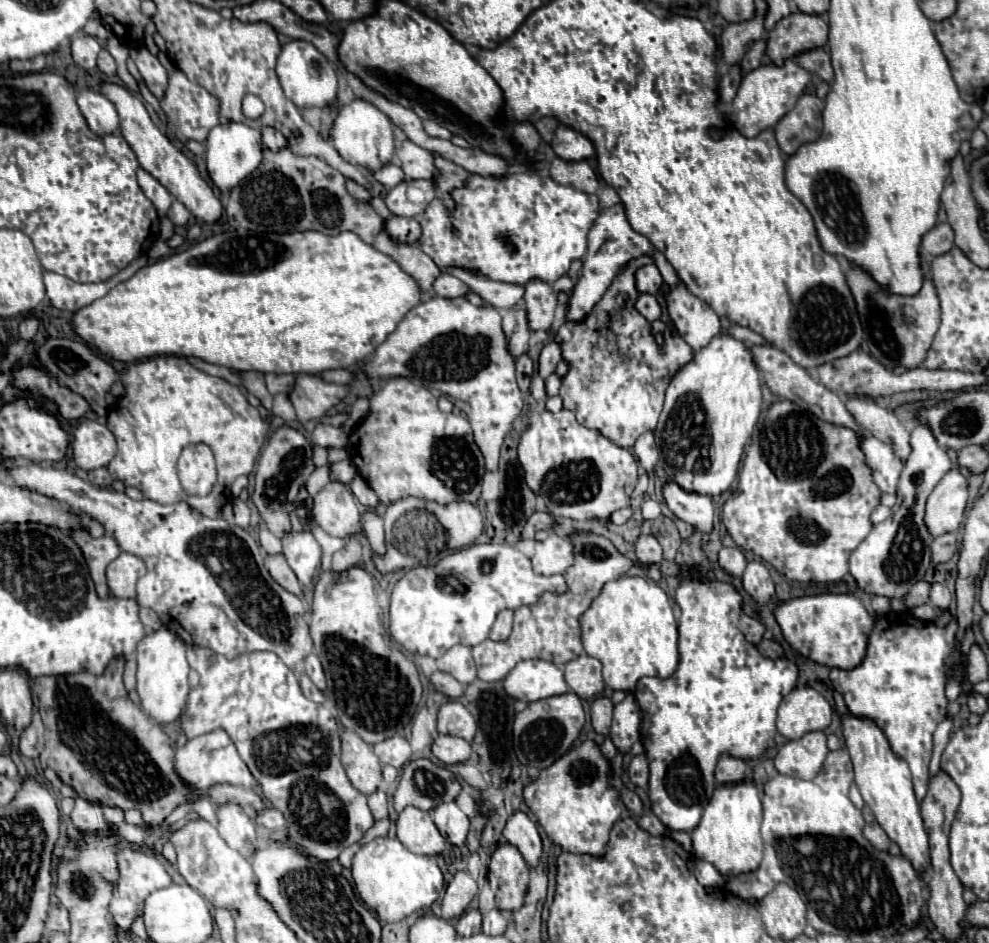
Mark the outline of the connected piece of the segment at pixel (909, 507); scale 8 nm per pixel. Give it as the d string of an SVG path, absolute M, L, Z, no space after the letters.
M918 425L912 431L912 453L904 463L898 501L892 507L890 519L874 525L870 535L858 545L850 557L850 573L858 587L872 595L884 595L892 601L892 611L904 611L904 595L914 583L918 583L930 565L932 535L924 525L926 499L938 481L952 469L952 461L944 447L940 447L926 425Z

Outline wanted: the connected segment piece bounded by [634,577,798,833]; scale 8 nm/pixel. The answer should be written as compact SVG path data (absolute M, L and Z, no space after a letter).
M682 579L676 589L676 605L682 611L678 619L678 667L668 679L642 677L634 689L634 697L642 711L642 745L650 761L650 807L668 829L690 833L716 789L714 769L718 757L722 753L734 753L736 759L756 761L766 749L776 745L776 709L782 697L794 689L798 665L786 657L766 659L756 645L744 639L738 629L744 599L728 581Z

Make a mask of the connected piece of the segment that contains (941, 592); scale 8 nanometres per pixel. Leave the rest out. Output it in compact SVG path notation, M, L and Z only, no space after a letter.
M932 583L932 587L930 587L930 601L932 601L936 607L940 607L940 609L948 609L952 597L950 597L950 591L946 589L946 585L942 585L942 583Z

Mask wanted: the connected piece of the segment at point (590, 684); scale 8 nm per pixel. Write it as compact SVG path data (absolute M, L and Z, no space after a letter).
M586 653L564 665L564 679L580 699L594 699L604 691L602 663Z

